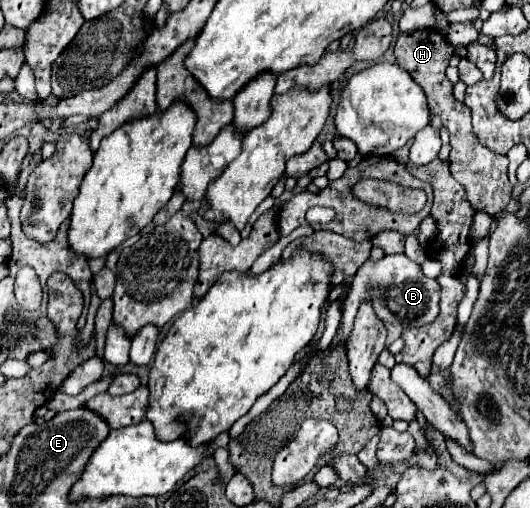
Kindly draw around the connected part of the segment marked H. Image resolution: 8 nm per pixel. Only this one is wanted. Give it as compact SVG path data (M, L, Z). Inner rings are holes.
M432 28L400 32L396 46L394 46L398 66L408 70L412 74L412 78L424 88L428 102L430 102L432 116L440 116L442 124L450 132L450 146L452 146L450 174L456 178L458 184L464 186L466 198L476 212L486 212L490 216L498 216L500 212L504 212L504 208L510 200L510 194L512 194L512 184L508 182L508 158L484 148L476 140L476 136L472 132L472 124L470 124L468 106L454 98L452 82L446 78L446 68L448 68L452 52L454 52L454 48L446 42L446 36Z

